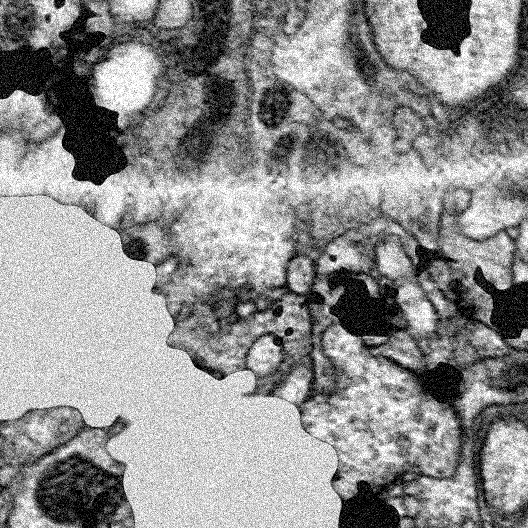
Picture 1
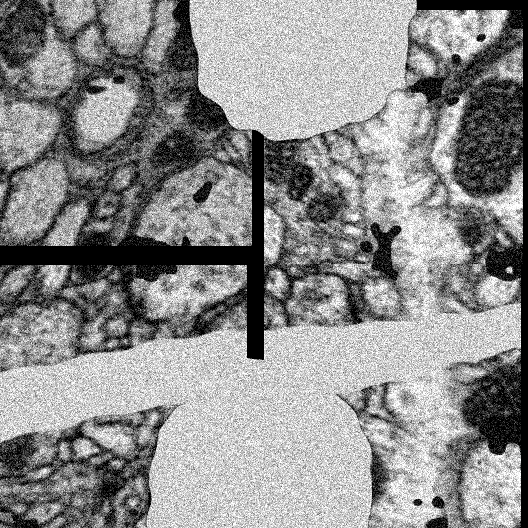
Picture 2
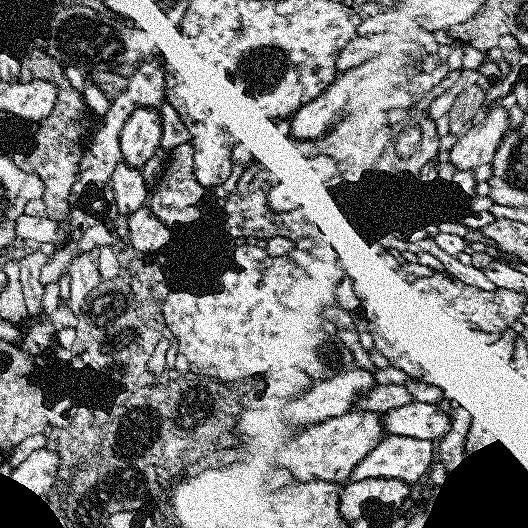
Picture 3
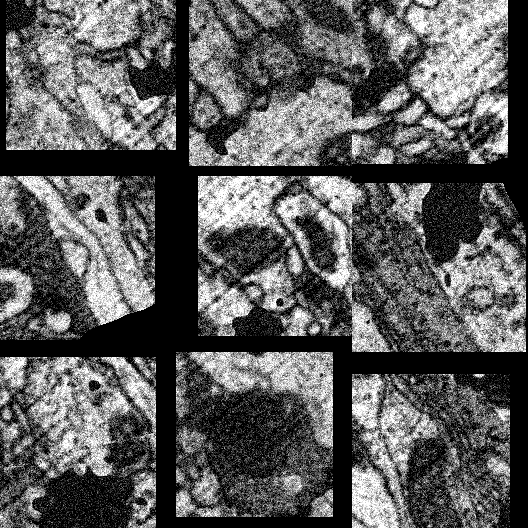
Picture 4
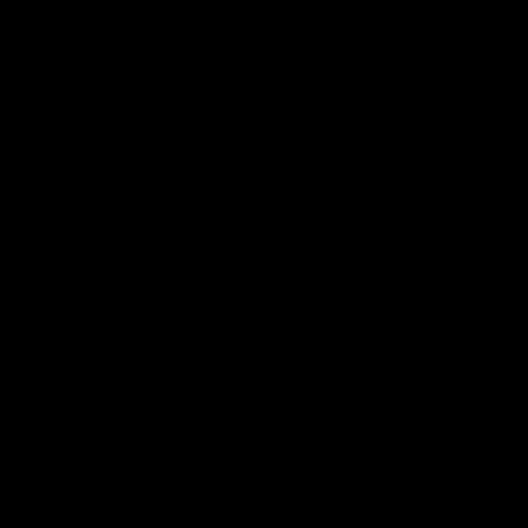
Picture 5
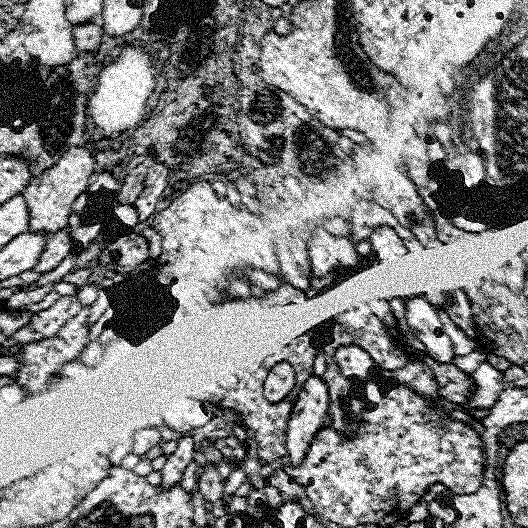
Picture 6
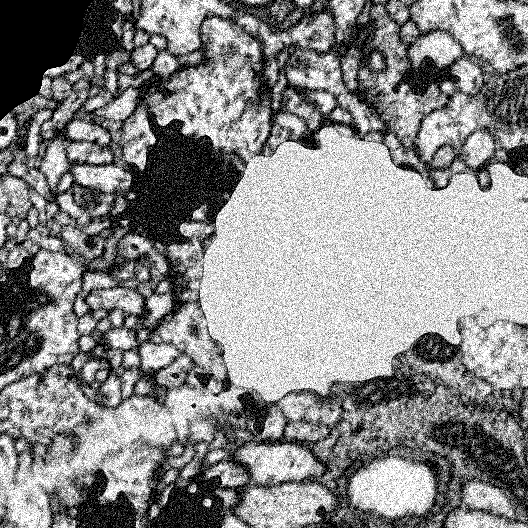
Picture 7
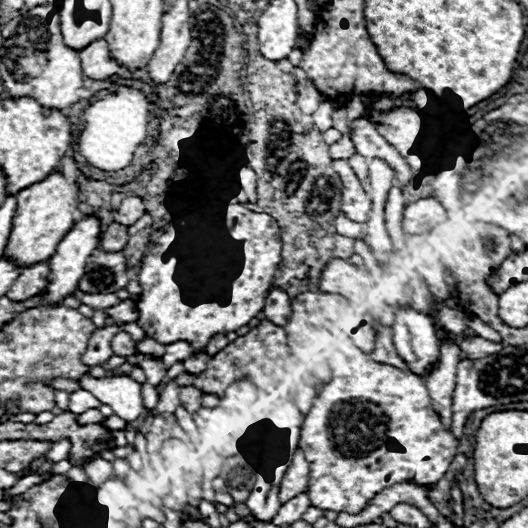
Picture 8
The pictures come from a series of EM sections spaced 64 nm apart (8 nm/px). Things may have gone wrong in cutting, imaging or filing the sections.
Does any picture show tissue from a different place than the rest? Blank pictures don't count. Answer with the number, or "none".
4

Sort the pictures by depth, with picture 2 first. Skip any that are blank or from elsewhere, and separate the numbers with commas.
2, 8, 3, 1, 6, 7

